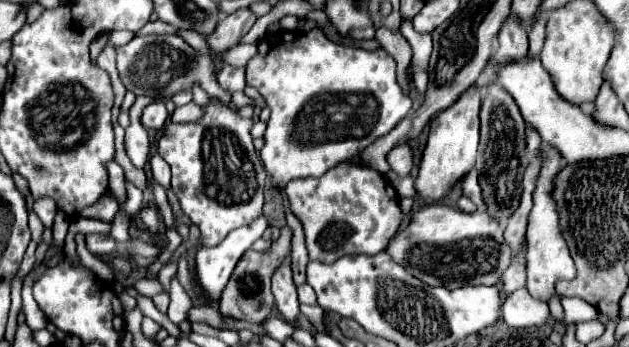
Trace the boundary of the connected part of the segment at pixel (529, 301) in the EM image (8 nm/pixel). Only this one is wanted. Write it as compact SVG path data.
M525 287L511 293L501 307L503 321L511 327L533 327L543 325L549 319L547 303L533 299Z

